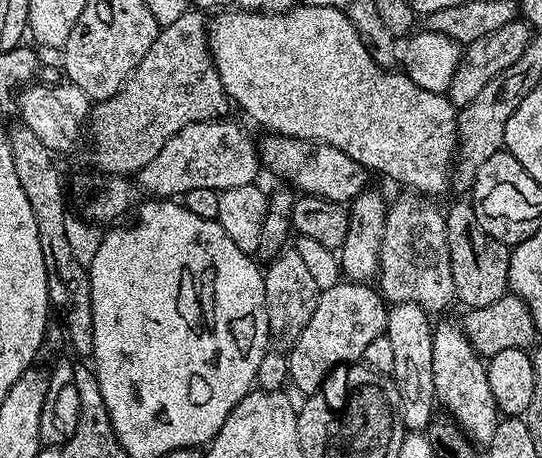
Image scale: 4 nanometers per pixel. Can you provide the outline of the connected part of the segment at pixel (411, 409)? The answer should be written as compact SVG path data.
M393 302L388 306L386 336L394 351L394 368L390 377L398 388L399 415L408 432L427 431L438 410L434 388L434 322L428 318L431 318L429 311L413 302Z

